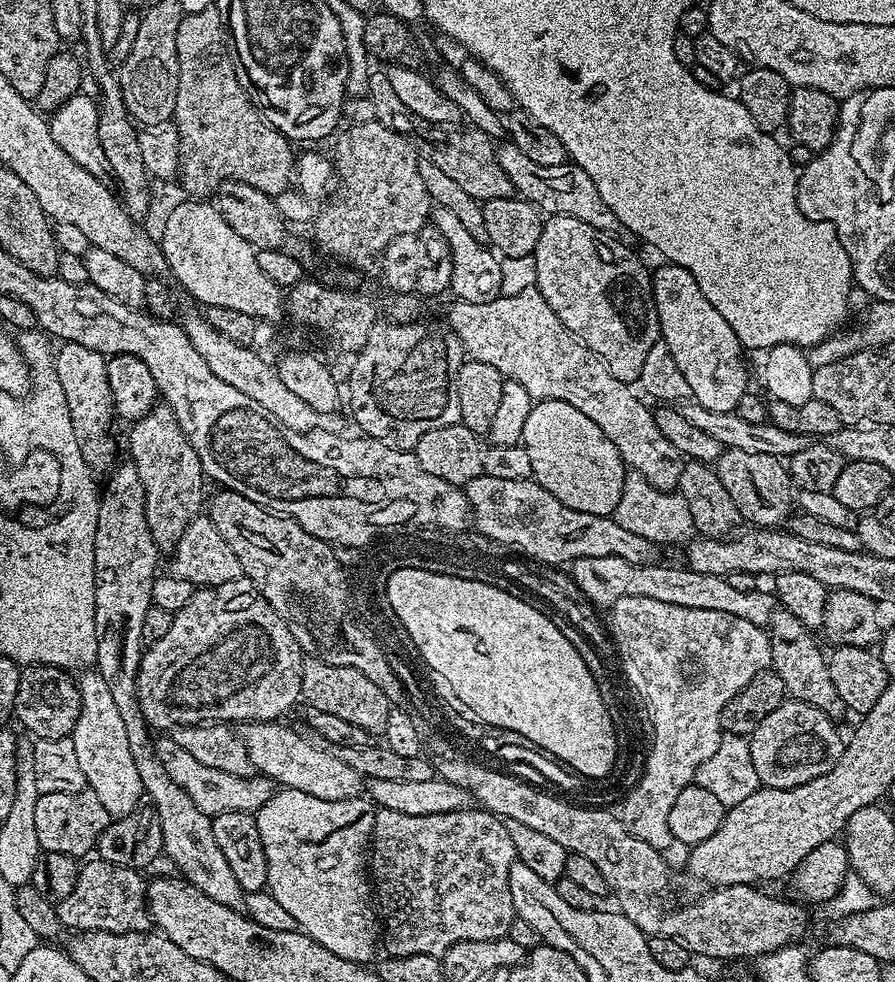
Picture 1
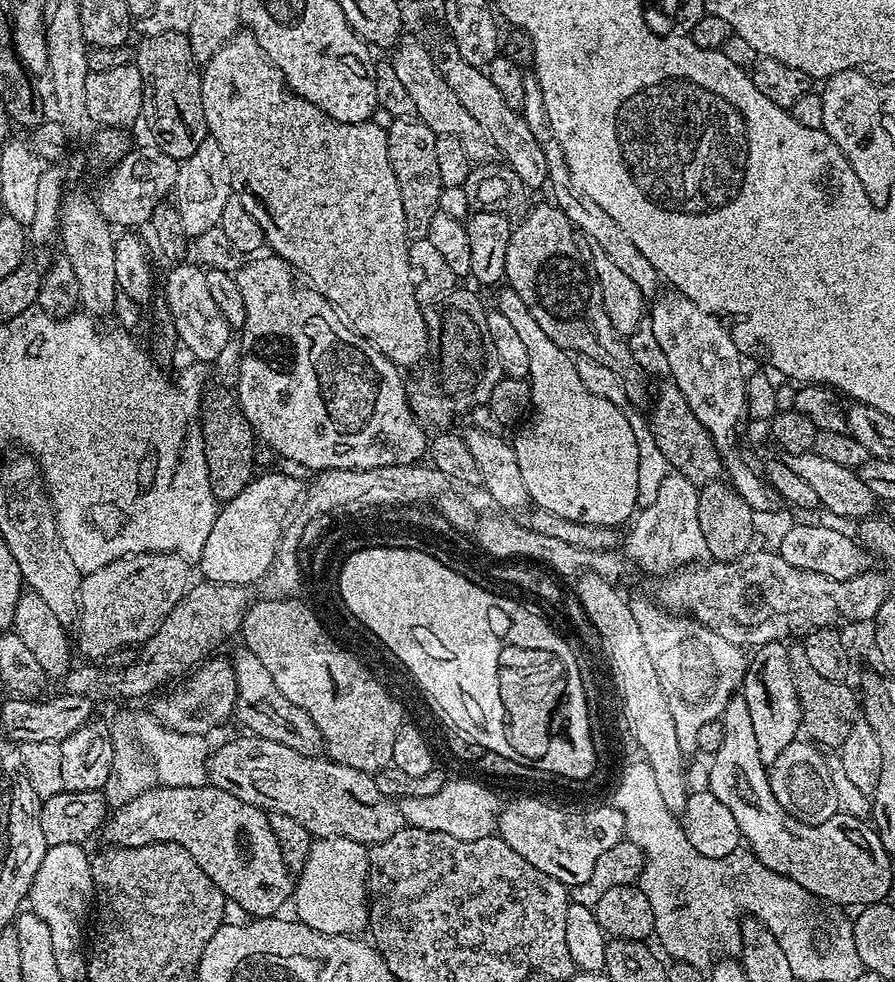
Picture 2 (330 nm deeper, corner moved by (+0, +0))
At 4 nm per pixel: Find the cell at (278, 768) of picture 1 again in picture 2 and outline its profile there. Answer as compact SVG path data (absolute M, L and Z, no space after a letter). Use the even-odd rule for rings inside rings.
M476 778L463 779L449 779L442 786L442 790L438 790L438 794L399 801L405 825L442 834L454 834L454 838L463 840L477 840L493 835L498 828L502 800L491 792L492 788L487 783L480 783Z

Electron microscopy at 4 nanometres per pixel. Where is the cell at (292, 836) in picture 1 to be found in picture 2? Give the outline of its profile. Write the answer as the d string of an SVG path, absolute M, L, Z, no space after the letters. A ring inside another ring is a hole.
M341 836L313 839L306 866L294 880L295 904L295 919L310 930L359 937L368 927L368 848Z

